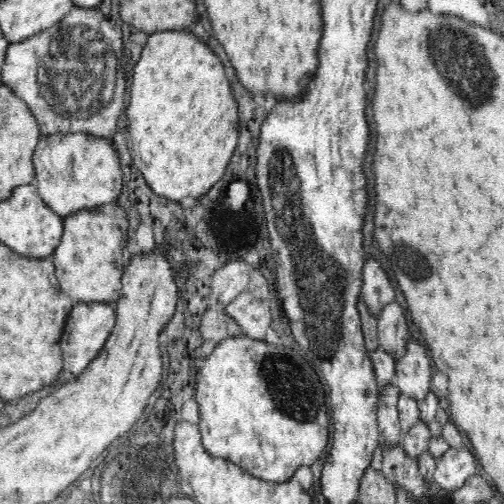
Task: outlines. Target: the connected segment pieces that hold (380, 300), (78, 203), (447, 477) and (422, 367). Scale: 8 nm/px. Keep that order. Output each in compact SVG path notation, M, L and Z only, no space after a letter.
M367 258L363 264L363 285L361 288L364 303L368 305L370 313L378 318L380 311L388 303L395 300L394 284L388 276L388 272L382 268L382 264L374 258Z
M86 133L40 136L32 163L35 166L34 183L40 197L60 217L115 202L121 194L122 169L116 147L110 139Z
M465 446L449 447L442 458L437 460L434 479L443 492L456 492L476 474L477 459Z
M412 336L406 343L406 352L395 358L394 383L400 392L421 402L433 389L431 385L433 362L428 358L428 350L416 342Z

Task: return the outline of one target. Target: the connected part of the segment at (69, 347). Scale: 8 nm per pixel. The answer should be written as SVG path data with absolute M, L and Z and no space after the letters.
M74 303L68 314L66 326L62 334L62 354L64 354L63 370L67 374L77 376L96 358L99 350L106 344L115 325L115 307L111 303L85 304Z

